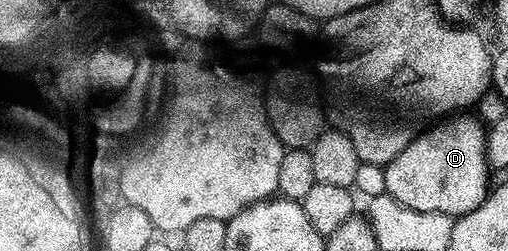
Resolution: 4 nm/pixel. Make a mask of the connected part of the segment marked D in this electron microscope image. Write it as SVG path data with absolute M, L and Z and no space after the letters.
M449 116L428 128L385 167L385 193L420 212L449 214L454 220L470 214L489 195L491 167L485 159L486 127L476 117Z

